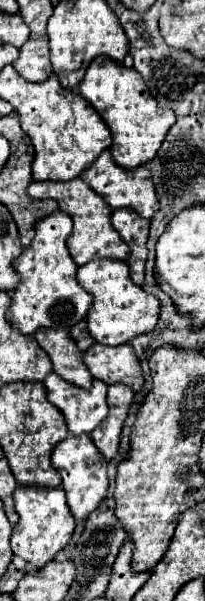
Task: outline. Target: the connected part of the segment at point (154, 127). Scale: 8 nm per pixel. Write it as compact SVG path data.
M106 56L94 58L86 70L86 76L78 84L78 92L96 108L96 112L106 122L112 134L112 158L126 170L150 162L150 158L154 158L162 146L170 126L176 122L176 116L170 108L160 110L158 102L150 96L142 76L134 68L126 68Z

